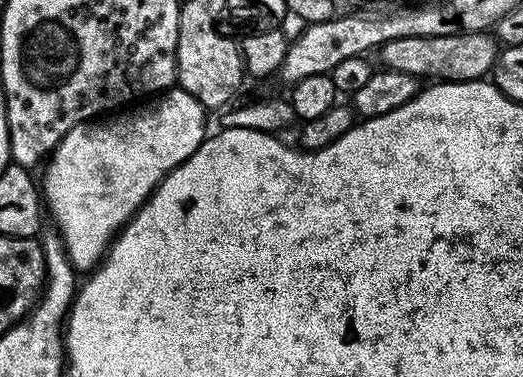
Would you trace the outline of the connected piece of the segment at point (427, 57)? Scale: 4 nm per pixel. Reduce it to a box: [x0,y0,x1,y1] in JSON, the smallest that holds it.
[380,32,500,80]

